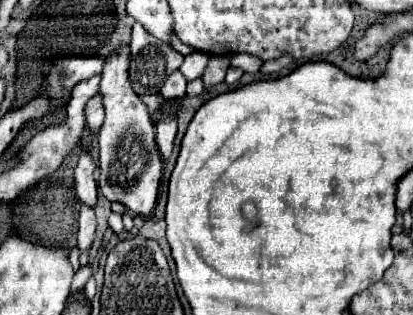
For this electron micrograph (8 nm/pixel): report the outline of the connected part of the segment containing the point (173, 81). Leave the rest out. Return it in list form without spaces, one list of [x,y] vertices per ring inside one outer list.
[[[174,71],[174,73],[166,79],[164,87],[160,89],[160,97],[162,97],[162,99],[184,97],[184,93],[186,93],[186,77],[184,77],[180,71]]]

